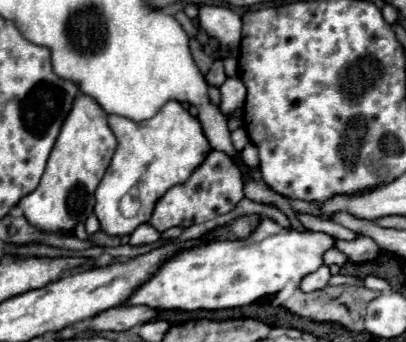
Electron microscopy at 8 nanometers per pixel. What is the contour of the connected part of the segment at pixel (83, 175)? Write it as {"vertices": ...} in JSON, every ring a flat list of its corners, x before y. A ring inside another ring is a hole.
{"vertices":[[80,94,74,101,74,112,62,125,38,188,18,202,24,218,38,230,72,232,76,224,82,224,92,214,94,190,116,150,116,138,108,126,107,116,90,96]]}

